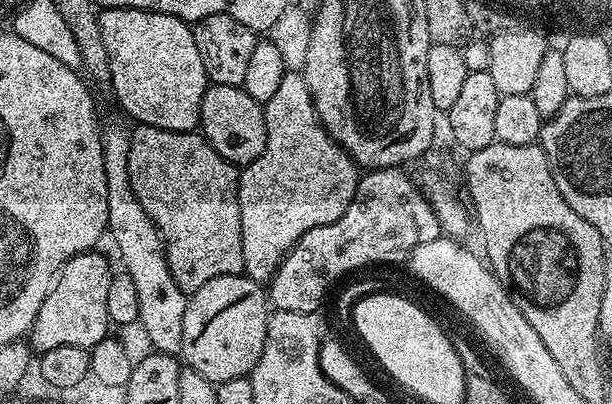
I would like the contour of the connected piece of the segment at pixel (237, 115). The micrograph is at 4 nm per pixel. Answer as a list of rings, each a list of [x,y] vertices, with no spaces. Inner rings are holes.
[[[211,84],[201,98],[201,114],[199,115],[199,128],[201,134],[230,164],[246,166],[252,164],[265,150],[265,118],[263,105],[258,104],[242,88],[225,86],[224,84]]]

